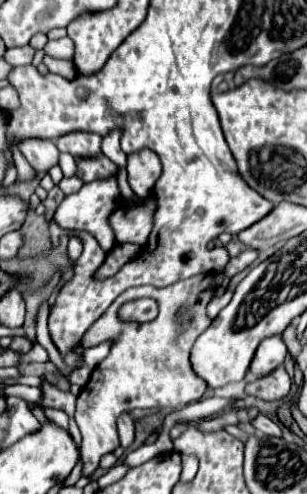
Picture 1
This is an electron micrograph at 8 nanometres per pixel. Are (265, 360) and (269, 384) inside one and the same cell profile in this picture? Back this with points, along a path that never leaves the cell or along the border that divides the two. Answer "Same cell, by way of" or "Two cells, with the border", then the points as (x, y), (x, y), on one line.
Two cells, with the border (248, 379), (262, 378), (264, 375), (269, 375), (272, 371), (274, 371), (274, 369), (277, 369), (280, 365), (283, 365)

